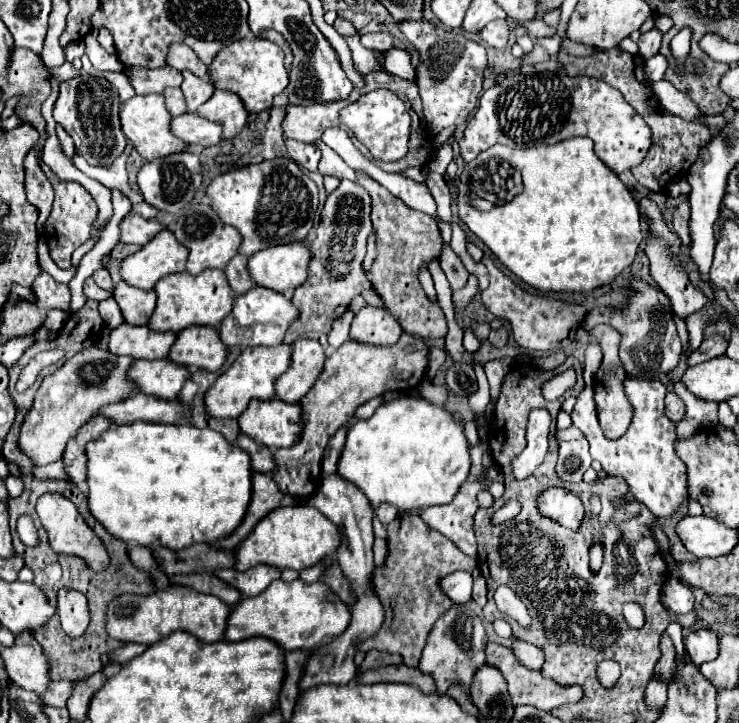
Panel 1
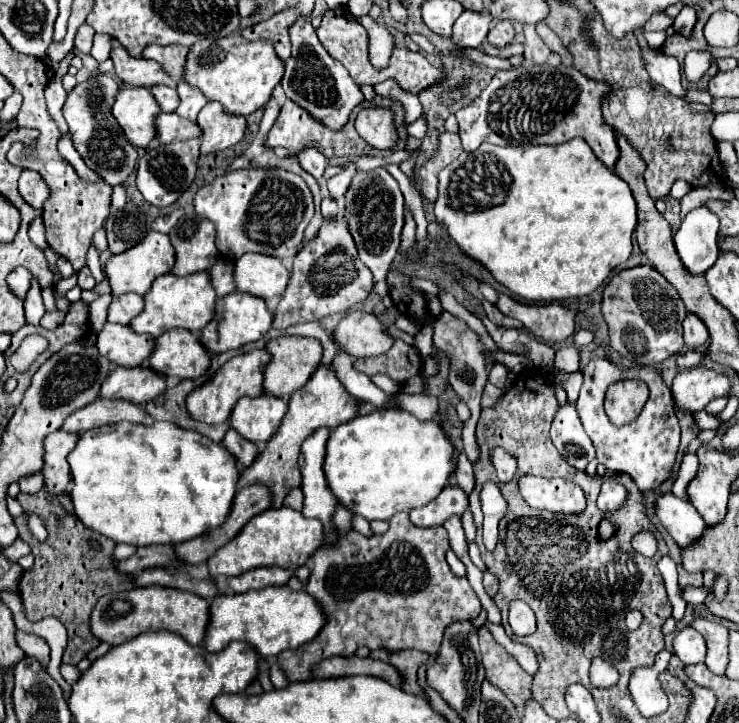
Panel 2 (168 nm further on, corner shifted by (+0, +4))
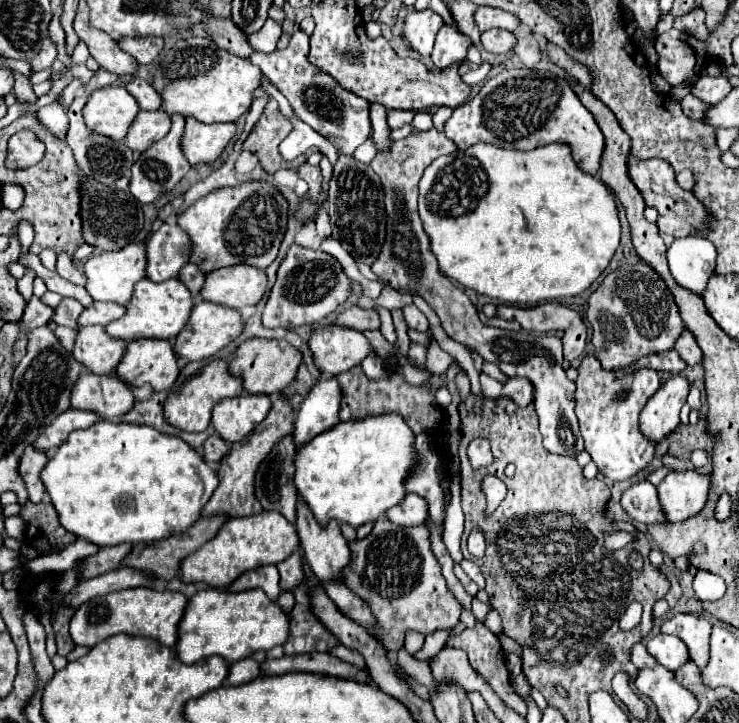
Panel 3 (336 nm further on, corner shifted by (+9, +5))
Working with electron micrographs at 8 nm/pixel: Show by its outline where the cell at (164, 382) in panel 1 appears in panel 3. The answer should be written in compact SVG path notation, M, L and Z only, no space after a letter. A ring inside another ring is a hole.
M83 372L75 390L71 394L71 406L79 410L93 410L101 418L117 418L127 414L135 404L135 394L131 386L123 384L117 374L101 376L97 382L97 374Z

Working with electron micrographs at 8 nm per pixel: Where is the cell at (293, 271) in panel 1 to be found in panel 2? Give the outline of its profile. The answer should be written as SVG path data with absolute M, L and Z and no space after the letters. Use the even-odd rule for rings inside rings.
M242 255L234 263L236 291L260 299L282 295L288 285L288 269L276 257L268 255Z

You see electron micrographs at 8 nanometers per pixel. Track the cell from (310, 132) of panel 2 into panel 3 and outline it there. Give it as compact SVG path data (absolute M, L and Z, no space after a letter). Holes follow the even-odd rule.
M269 100L269 104L263 110L261 120L255 124L253 132L247 136L247 140L243 142L243 150L253 152L261 166L273 174L279 168L291 168L291 164L283 162L281 154L279 154L279 144L281 140L291 132L291 122L279 112L277 100Z

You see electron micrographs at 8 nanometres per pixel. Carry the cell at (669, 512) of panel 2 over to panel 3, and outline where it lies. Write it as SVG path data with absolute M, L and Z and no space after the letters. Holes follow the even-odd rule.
M647 480L627 488L623 492L621 506L637 522L643 522L643 524L663 524L663 522L667 522L667 518L663 514L663 506L659 502L657 488Z

